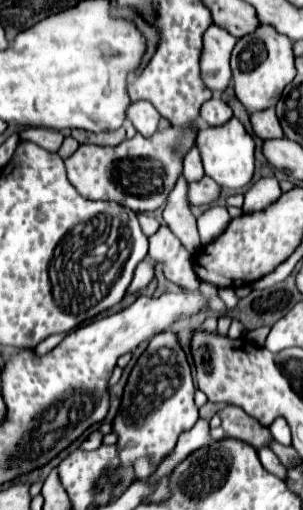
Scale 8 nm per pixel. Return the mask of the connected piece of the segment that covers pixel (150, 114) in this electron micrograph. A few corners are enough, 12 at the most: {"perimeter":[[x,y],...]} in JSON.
{"perimeter":[[148,101],[130,103],[126,119],[144,137],[158,129],[160,113]]}

